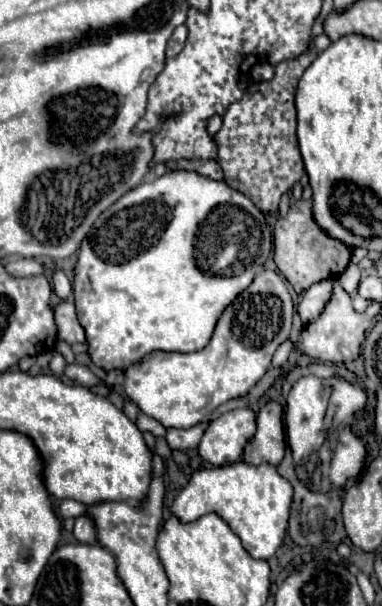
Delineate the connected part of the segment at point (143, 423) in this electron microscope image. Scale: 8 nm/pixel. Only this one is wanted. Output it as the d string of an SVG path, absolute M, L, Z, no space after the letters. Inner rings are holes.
M139 412L135 424L137 424L137 428L139 428L141 432L151 432L153 436L165 436L165 428L163 428L155 418L149 418L149 416L145 416L143 412Z

